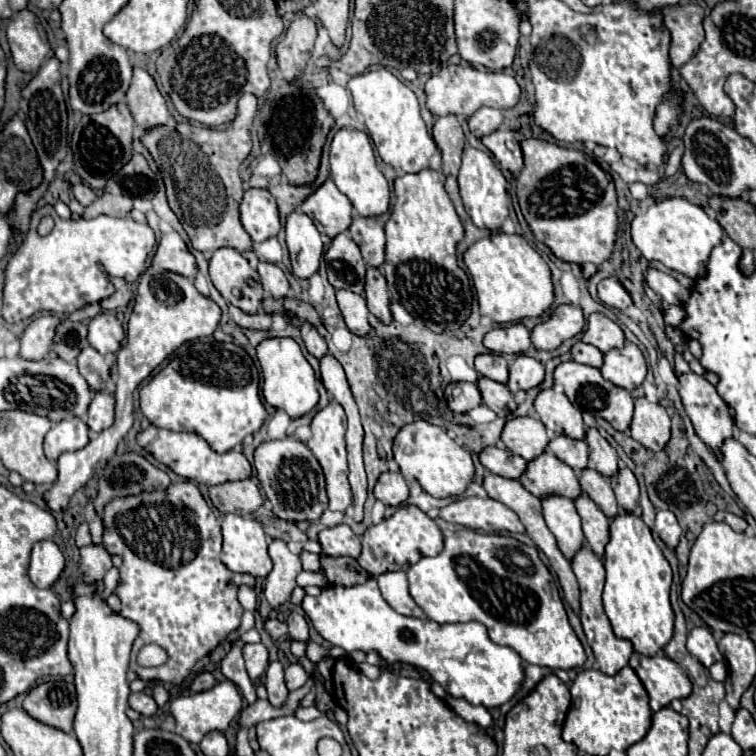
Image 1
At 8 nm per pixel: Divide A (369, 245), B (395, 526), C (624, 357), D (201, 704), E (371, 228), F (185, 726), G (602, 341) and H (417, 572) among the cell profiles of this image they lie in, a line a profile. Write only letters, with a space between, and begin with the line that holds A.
A E
B
C
D F
G
H

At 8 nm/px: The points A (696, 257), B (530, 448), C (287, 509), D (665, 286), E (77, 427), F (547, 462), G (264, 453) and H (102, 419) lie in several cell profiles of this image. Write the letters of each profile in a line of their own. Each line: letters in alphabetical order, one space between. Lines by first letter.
A
B
C G
D
E
F
H

